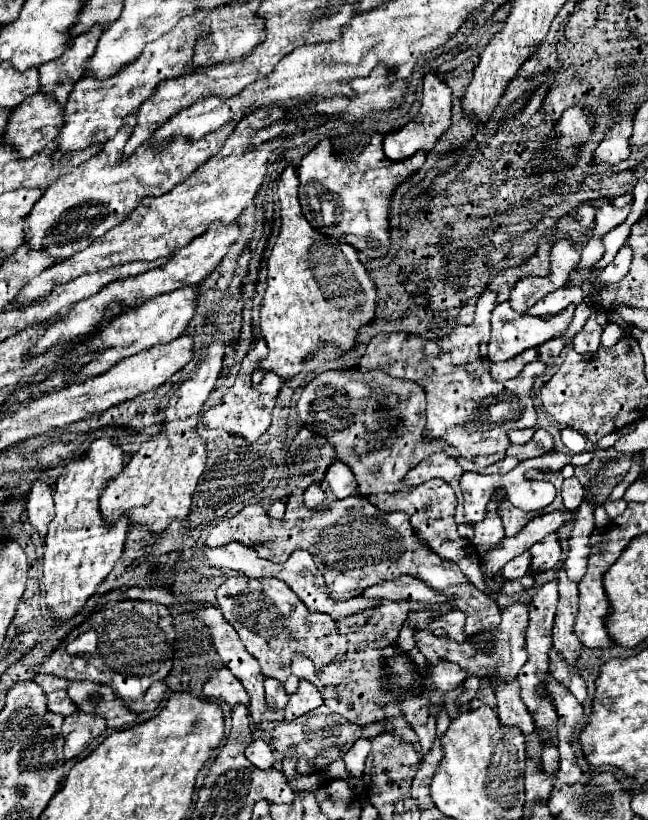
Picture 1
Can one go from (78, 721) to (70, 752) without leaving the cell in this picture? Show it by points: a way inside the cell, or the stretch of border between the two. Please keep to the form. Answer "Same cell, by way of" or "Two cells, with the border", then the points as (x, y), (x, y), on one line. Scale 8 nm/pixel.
Same cell, by way of (76, 741)

